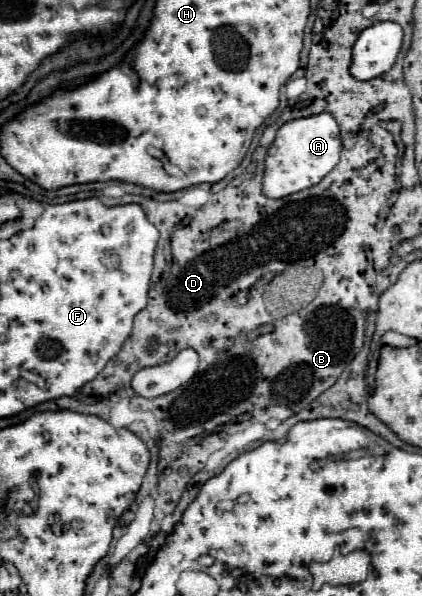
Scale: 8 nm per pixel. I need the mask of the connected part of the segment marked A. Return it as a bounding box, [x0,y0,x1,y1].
[263,112,341,198]

